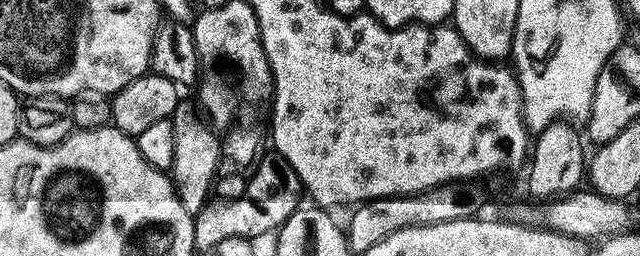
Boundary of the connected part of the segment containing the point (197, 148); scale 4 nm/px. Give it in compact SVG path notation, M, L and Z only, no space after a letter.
M187 100L180 101L179 107L170 117L175 147L169 177L174 183L175 191L179 194L181 204L195 216L204 207L212 193L215 169L221 161L221 142L216 131L212 130L205 121L204 115L192 103L191 106Z

